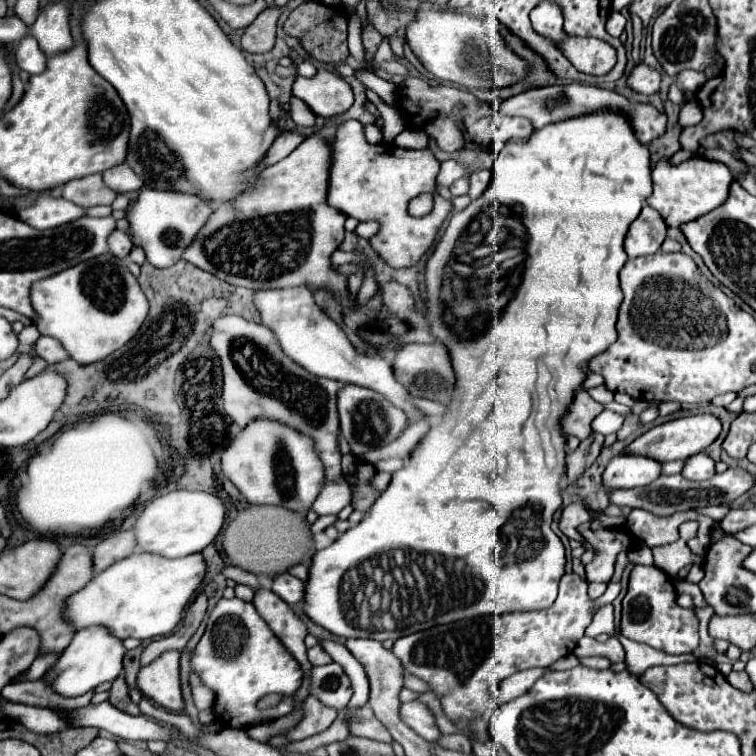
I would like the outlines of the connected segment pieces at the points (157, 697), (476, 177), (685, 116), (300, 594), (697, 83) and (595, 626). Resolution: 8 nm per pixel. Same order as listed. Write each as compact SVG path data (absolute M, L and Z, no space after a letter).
M177 650L161 654L161 658L141 668L137 676L139 690L169 712L185 712L179 680L179 656L181 654Z
M473 172L469 180L471 180L469 196L471 196L471 200L475 200L475 198L479 198L487 190L487 186L491 182L491 172Z
M693 98L681 108L681 126L695 126L701 122L701 118L703 118L703 108L699 100Z
M287 572L275 578L271 590L279 598L283 598L289 606L293 606L297 602L303 602L303 598L305 598L305 582L301 582L299 578L295 578L295 576L287 574Z
M685 70L675 78L675 82L689 92L697 92L707 82L707 76L703 72L697 72L697 70Z
M603 604L597 608L597 612L593 614L593 620L591 624L587 626L587 632L585 636L591 636L595 638L597 634L615 634L615 628L613 628L613 606L611 604Z

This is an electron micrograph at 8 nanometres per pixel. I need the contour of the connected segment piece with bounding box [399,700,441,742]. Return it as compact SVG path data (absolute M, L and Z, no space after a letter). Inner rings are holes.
M417 700L401 704L399 706L399 716L411 730L415 730L427 742L437 742L437 738L441 736L439 728L435 726L435 718L433 718L431 710Z

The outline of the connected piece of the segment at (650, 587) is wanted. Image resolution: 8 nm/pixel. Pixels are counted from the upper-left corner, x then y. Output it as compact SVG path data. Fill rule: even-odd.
M635 566L629 578L629 592L623 600L621 634L667 654L689 654L699 646L699 620L693 610L677 604L675 588L663 570L655 566Z

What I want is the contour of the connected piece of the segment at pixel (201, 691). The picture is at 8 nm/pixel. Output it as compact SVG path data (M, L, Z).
M191 674L191 690L193 690L193 702L199 710L213 708L215 694L201 682L201 678L197 674Z

